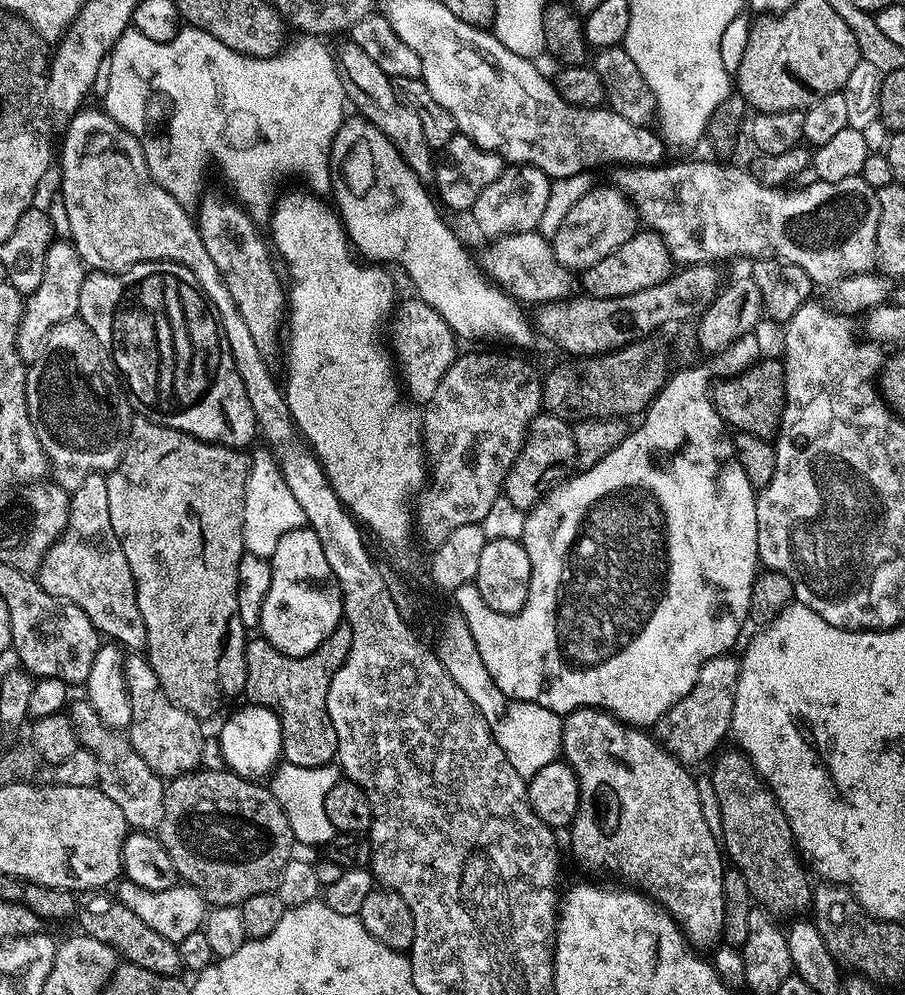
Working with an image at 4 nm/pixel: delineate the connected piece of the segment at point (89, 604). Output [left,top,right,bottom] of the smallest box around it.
[38,472,147,650]

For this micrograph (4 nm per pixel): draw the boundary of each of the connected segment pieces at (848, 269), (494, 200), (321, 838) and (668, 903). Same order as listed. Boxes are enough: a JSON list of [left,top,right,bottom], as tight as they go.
[[630,160,880,286],[470,164,552,238],[271,762,342,846],[562,708,726,950]]

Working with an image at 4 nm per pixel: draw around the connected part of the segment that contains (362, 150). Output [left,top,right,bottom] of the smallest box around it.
[330,118,534,348]

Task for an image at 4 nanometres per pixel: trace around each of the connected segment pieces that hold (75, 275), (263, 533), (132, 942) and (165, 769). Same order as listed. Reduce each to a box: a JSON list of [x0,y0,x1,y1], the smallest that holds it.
[[16,239,86,365],[244,447,306,558],[78,894,181,976],[124,654,206,778]]

